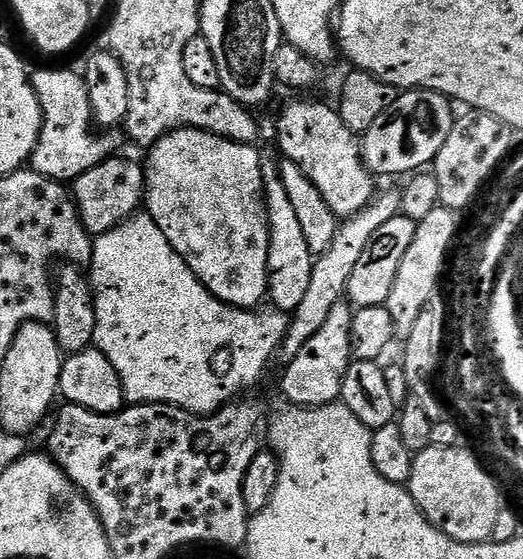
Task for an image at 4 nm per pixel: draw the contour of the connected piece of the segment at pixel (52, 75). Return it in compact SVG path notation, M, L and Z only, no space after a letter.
M42 69L38 74L33 74L32 84L42 108L42 130L29 160L35 173L54 181L72 183L84 171L96 167L115 152L110 135L96 131L92 124L94 112L90 106L86 79L81 72L73 73L70 69Z

